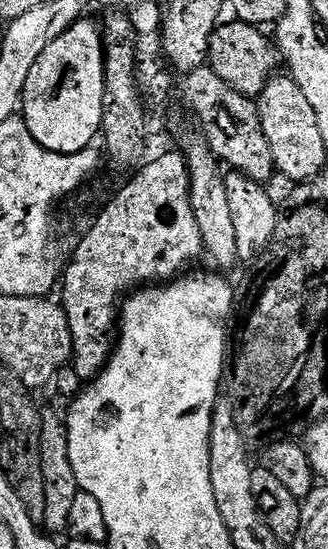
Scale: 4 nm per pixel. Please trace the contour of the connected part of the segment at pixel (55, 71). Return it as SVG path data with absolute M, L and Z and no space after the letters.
M89 19L77 21L68 31L64 31L64 35L60 35L60 39L56 39L52 43L48 43L48 47L44 47L44 55L40 55L40 59L36 59L32 71L28 71L28 83L22 92L22 103L20 106L21 116L26 122L28 131L34 136L34 141L40 143L46 149L47 153L77 153L80 147L90 147L95 144L96 138L99 136L102 128L102 100L106 94L106 67L104 64L104 46L102 44L102 35L99 26L94 26Z

